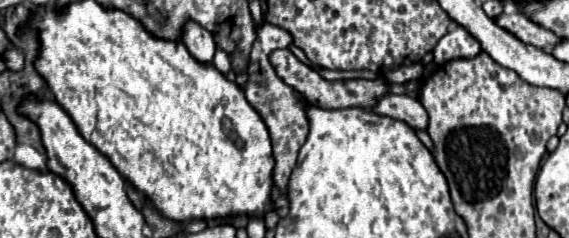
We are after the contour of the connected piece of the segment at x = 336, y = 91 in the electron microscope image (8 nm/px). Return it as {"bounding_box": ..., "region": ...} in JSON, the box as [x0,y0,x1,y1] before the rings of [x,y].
{"bounding_box":[270,48,390,108],"region":[[[290,48],[274,50],[270,54],[270,64],[274,66],[274,70],[276,70],[280,80],[284,80],[288,86],[292,86],[310,104],[316,104],[320,108],[350,108],[350,106],[374,108],[380,98],[390,94],[390,82],[384,80],[382,76],[376,76],[374,80],[346,80],[346,82],[344,80],[336,80],[336,82],[328,82],[314,68],[310,68],[304,62],[300,62]]]}

